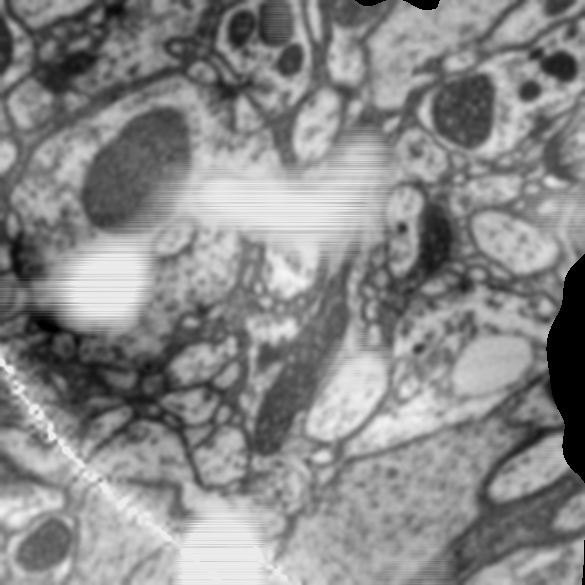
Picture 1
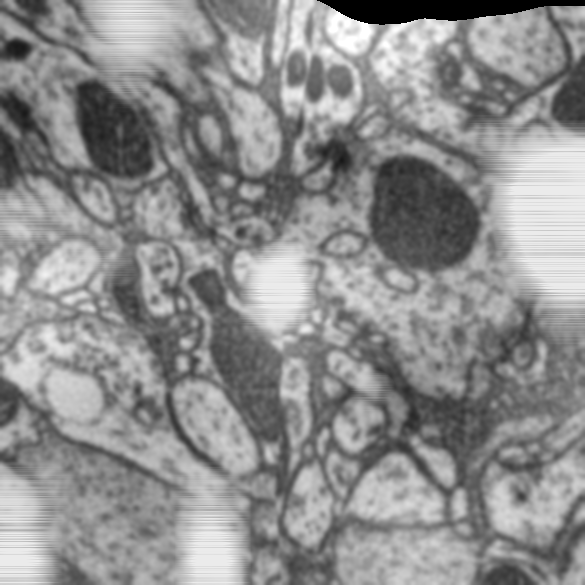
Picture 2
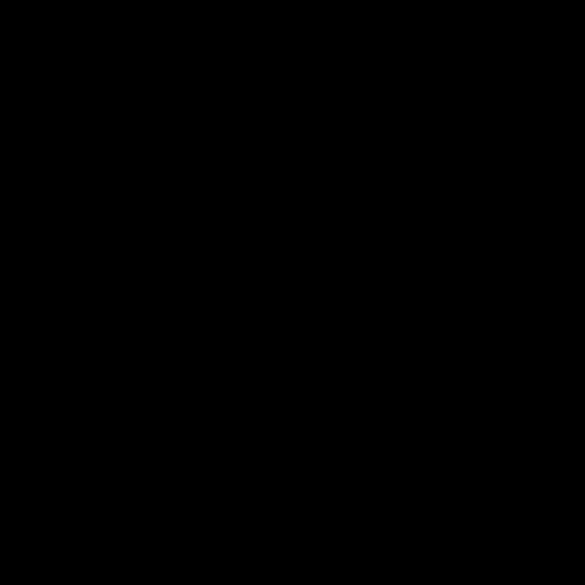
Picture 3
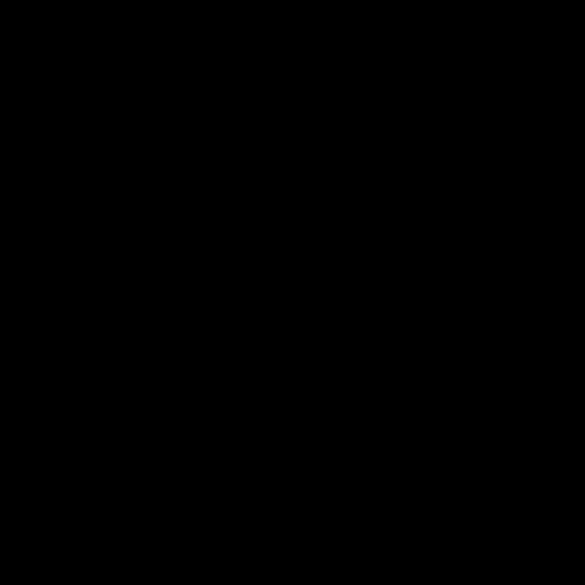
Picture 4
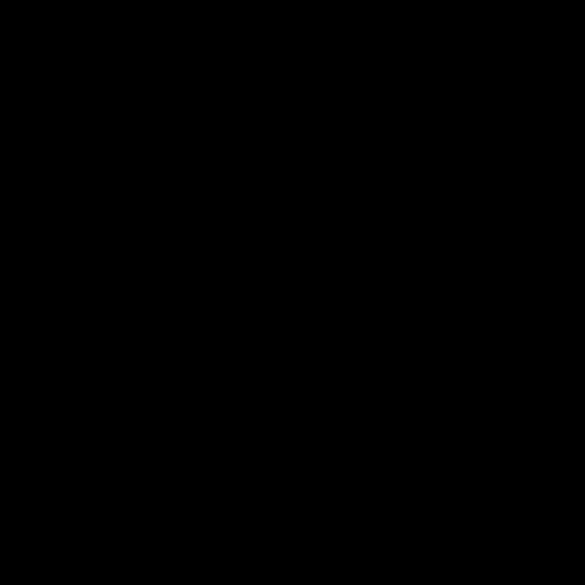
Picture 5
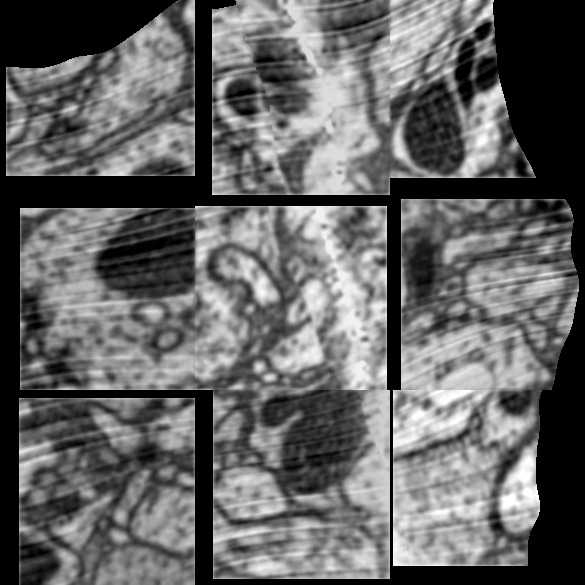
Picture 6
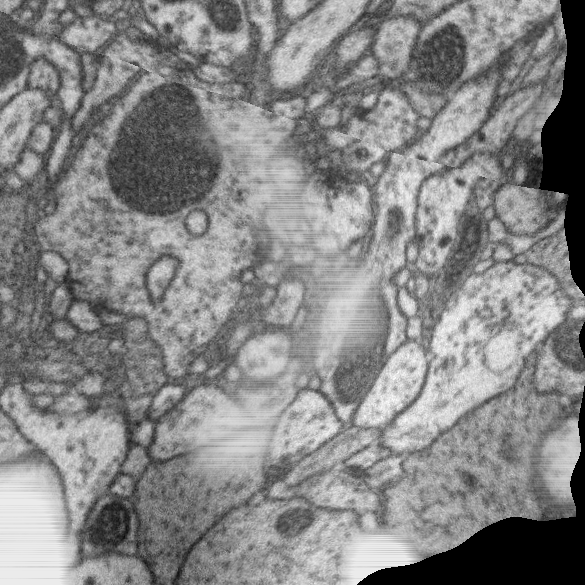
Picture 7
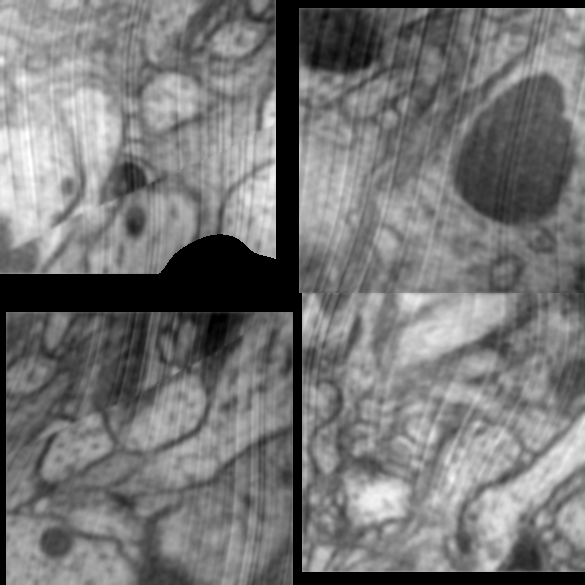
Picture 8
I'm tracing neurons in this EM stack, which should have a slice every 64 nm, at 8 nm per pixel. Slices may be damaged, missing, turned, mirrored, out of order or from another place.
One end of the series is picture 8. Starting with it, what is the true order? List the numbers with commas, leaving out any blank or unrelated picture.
8, 7, 2, 1, 6

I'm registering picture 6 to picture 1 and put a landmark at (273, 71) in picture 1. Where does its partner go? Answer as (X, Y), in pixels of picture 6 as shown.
(277, 106)

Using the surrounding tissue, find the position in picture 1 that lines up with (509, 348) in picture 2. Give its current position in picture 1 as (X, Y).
(36, 321)

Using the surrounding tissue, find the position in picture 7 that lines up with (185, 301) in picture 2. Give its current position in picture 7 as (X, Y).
(410, 252)

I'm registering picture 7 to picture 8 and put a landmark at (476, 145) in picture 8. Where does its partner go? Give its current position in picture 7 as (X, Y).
(127, 150)

